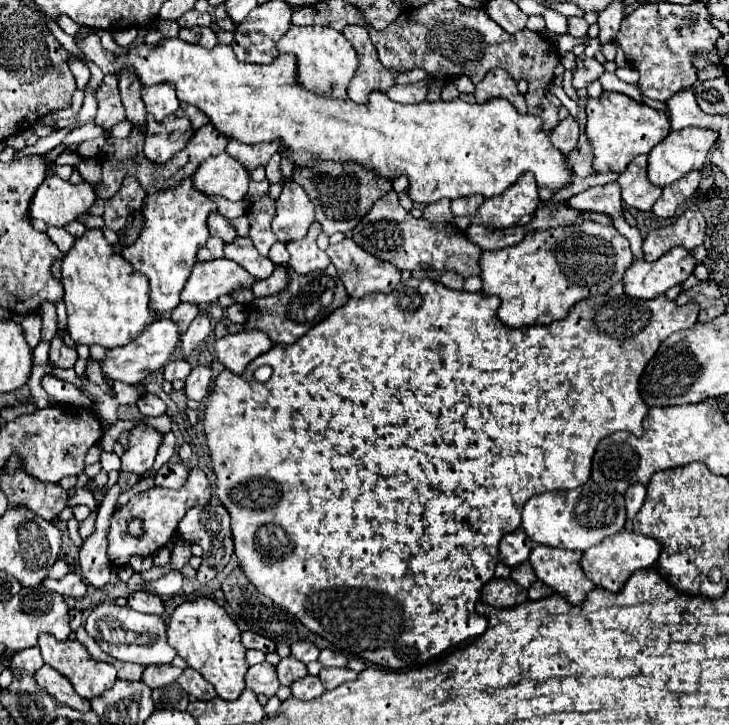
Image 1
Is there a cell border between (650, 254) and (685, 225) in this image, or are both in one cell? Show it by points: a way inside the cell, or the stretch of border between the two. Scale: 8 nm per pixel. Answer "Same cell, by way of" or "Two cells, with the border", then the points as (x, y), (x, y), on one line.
Same cell, by way of (671, 242)

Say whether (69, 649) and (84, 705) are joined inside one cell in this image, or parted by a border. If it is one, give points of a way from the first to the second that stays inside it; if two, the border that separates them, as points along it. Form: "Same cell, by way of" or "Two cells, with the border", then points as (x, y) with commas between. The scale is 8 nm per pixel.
Two cells, with the border (45, 663), (70, 680), (74, 690), (82, 698), (89, 699)

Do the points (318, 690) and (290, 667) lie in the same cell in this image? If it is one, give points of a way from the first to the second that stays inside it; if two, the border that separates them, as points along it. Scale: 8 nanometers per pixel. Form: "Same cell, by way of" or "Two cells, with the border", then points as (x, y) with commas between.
Two cells, with the border (290, 687), (294, 682), (297, 682), (298, 680), (305, 678), (309, 673)

